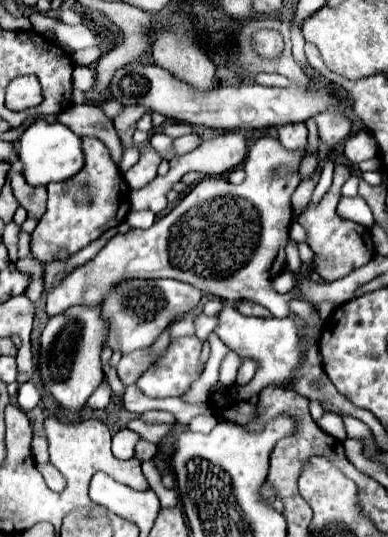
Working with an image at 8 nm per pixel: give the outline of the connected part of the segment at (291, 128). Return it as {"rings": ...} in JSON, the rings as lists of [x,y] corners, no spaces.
{"rings":[[[285,124],[279,126],[279,142],[285,150],[301,150],[307,146],[307,128],[305,124]]]}

